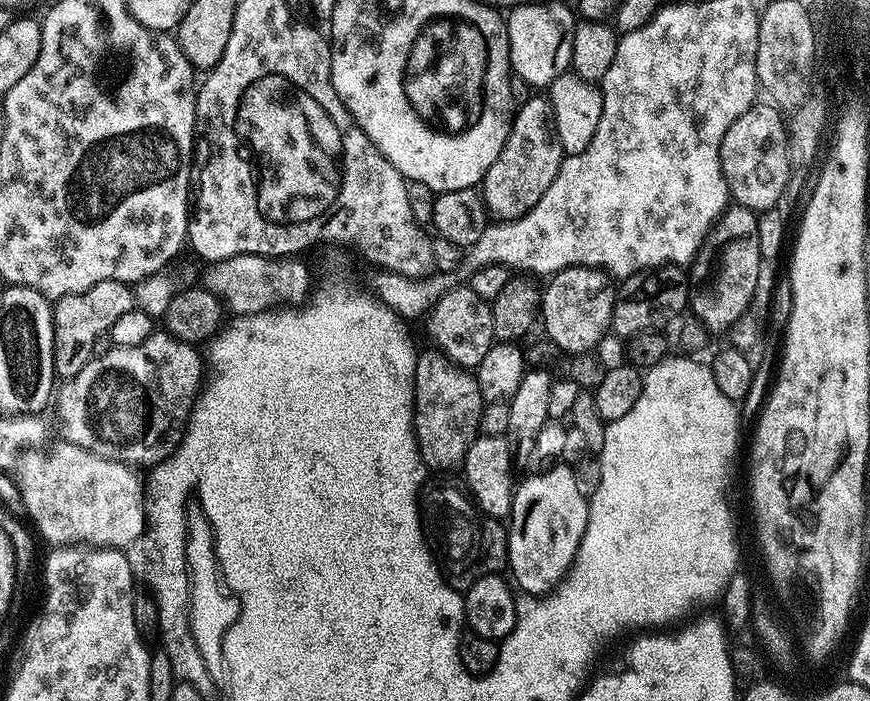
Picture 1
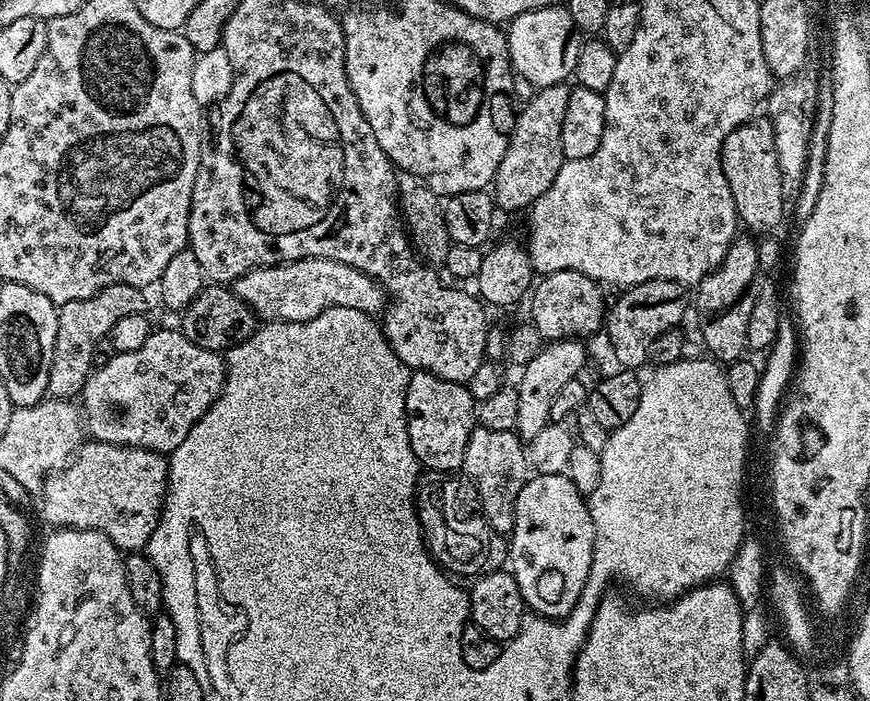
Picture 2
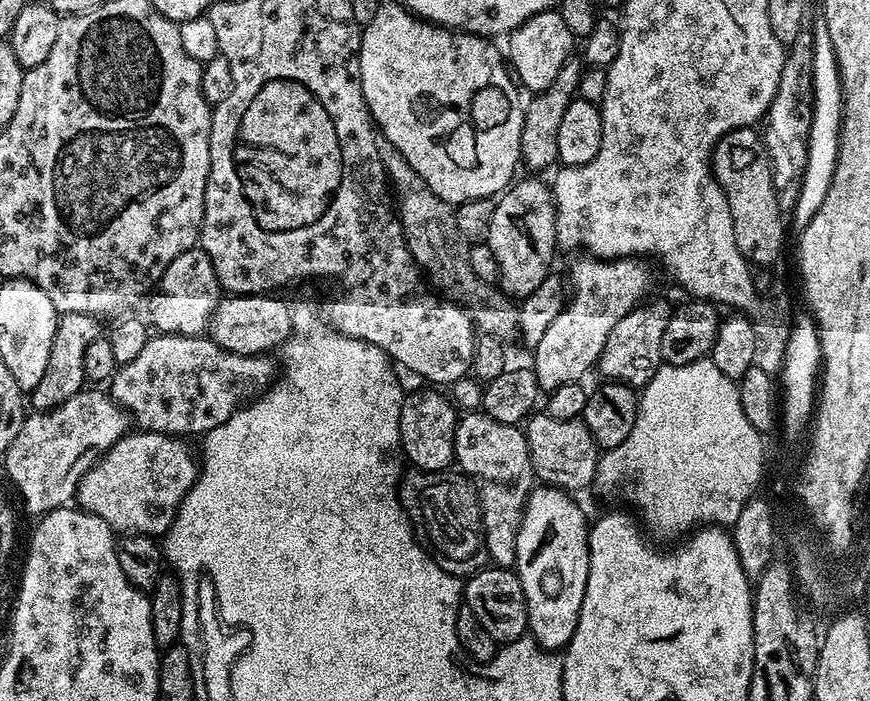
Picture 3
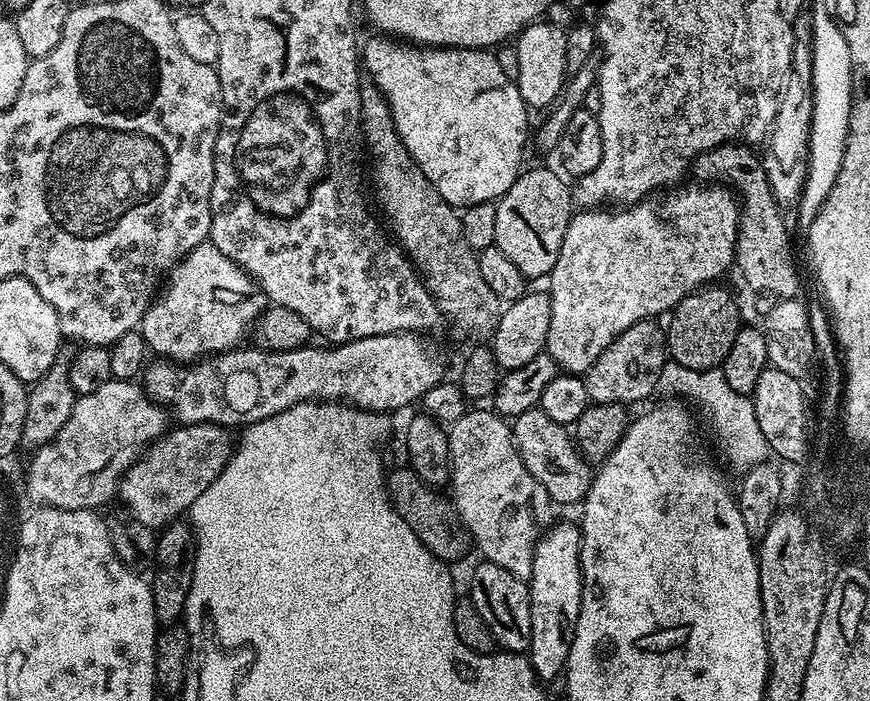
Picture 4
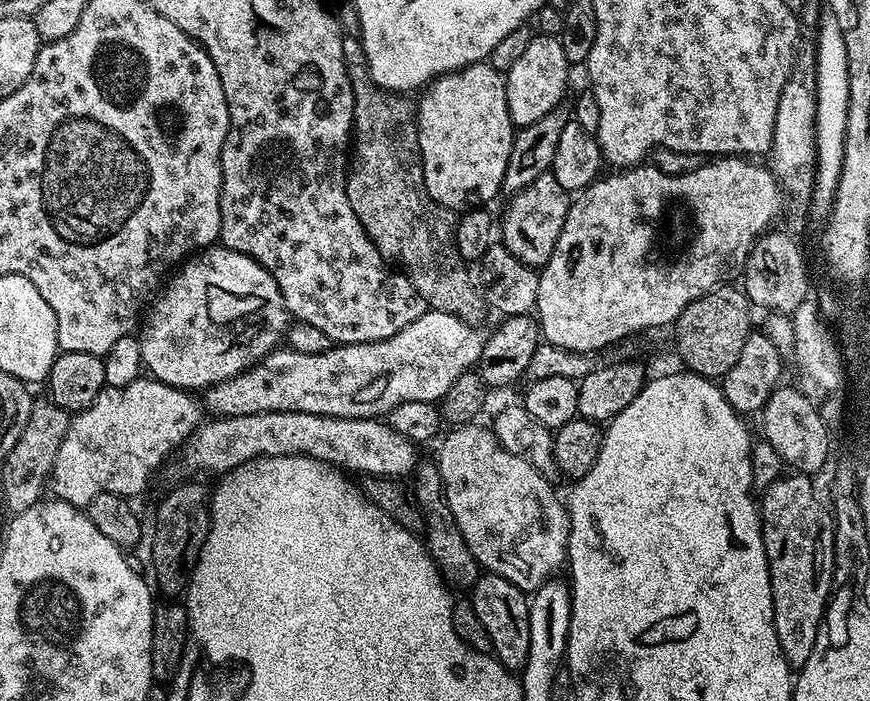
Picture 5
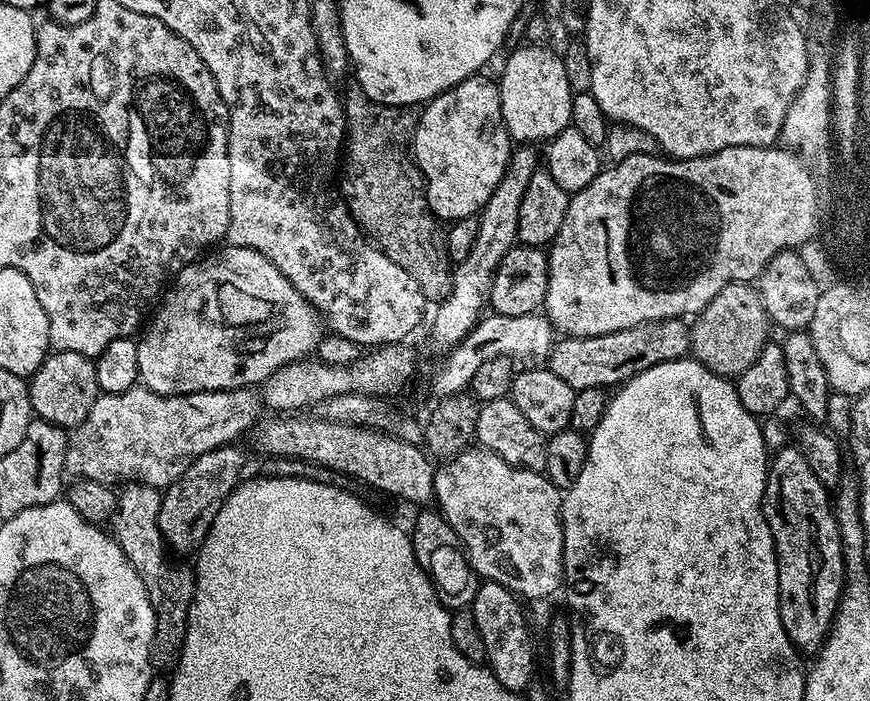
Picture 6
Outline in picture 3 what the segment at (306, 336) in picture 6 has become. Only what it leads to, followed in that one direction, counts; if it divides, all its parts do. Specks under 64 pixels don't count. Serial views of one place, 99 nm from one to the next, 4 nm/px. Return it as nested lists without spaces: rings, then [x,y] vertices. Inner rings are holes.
[[[197,246],[178,254],[178,258],[166,266],[159,284],[147,301],[147,319],[157,333],[166,336],[198,336],[207,329],[221,299],[222,289],[214,274],[214,266],[204,249]]]

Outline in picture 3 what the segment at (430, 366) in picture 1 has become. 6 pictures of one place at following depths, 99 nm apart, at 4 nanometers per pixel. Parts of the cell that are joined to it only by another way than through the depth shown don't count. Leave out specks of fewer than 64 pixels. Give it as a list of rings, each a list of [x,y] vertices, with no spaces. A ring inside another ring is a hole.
[[[424,386],[421,392],[409,391],[402,402],[400,448],[413,469],[420,472],[446,472],[456,458],[456,421],[458,409],[443,391]]]

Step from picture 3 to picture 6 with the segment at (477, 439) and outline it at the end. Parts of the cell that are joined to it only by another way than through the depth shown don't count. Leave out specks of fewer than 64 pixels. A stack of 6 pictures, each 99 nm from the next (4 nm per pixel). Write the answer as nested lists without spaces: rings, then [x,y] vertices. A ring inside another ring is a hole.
[[[469,446],[435,469],[433,490],[439,511],[464,543],[464,551],[477,576],[506,586],[525,601],[544,600],[561,591],[564,583],[564,524],[560,521],[562,492],[548,481],[543,471],[521,468],[498,458],[498,454],[490,450]]]

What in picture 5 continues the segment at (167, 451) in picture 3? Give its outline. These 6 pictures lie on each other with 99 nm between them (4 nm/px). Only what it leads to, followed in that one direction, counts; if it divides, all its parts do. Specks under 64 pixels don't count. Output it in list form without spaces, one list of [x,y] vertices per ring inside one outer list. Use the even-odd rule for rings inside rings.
[[[263,412],[245,416],[221,416],[213,421],[201,423],[192,437],[182,446],[184,464],[192,472],[233,472],[238,466],[256,460],[260,456],[313,456],[324,464],[343,470],[345,473],[360,472],[361,477],[382,476],[385,478],[411,477],[418,463],[417,445],[407,440],[383,419],[338,418],[319,416],[309,412]]]

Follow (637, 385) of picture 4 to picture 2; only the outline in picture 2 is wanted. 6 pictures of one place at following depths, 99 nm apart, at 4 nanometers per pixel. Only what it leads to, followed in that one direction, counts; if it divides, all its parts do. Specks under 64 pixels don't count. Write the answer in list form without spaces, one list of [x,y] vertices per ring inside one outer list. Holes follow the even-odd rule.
[[[651,280],[634,284],[623,289],[624,292],[616,301],[611,301],[610,311],[606,316],[606,333],[608,332],[608,344],[612,347],[612,356],[617,360],[619,367],[624,370],[640,370],[640,367],[650,360],[650,346],[658,339],[663,332],[668,332],[671,328],[677,327],[684,316],[684,311],[689,311],[690,296],[686,293],[685,285],[673,280]]]

